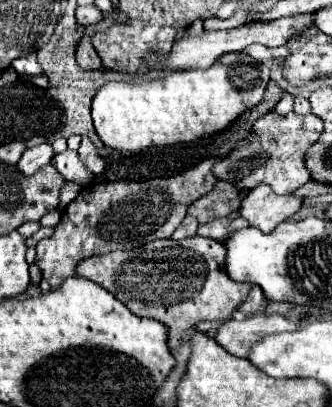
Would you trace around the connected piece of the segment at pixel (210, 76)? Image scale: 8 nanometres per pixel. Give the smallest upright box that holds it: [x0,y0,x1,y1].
[92,53,270,151]

